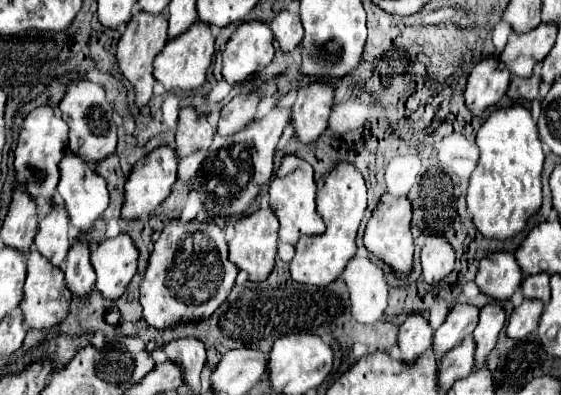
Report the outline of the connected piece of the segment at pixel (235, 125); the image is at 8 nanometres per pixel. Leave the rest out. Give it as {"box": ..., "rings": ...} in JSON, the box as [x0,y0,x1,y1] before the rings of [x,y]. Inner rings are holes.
{"box":[217,93,261,135],"rings":[[[239,93],[235,95],[219,113],[219,123],[217,131],[219,135],[233,135],[245,127],[245,123],[253,121],[257,105],[261,97],[257,93]]]}

